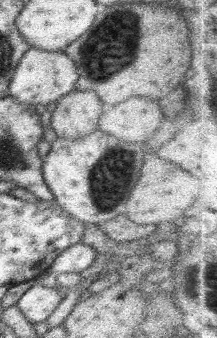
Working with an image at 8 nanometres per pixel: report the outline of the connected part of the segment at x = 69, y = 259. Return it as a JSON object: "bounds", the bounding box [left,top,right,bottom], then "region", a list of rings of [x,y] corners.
{"bounds":[49,242,96,274],"region":[[[83,242],[71,245],[55,257],[49,272],[54,274],[84,272],[95,262],[96,256],[95,249]]]}

